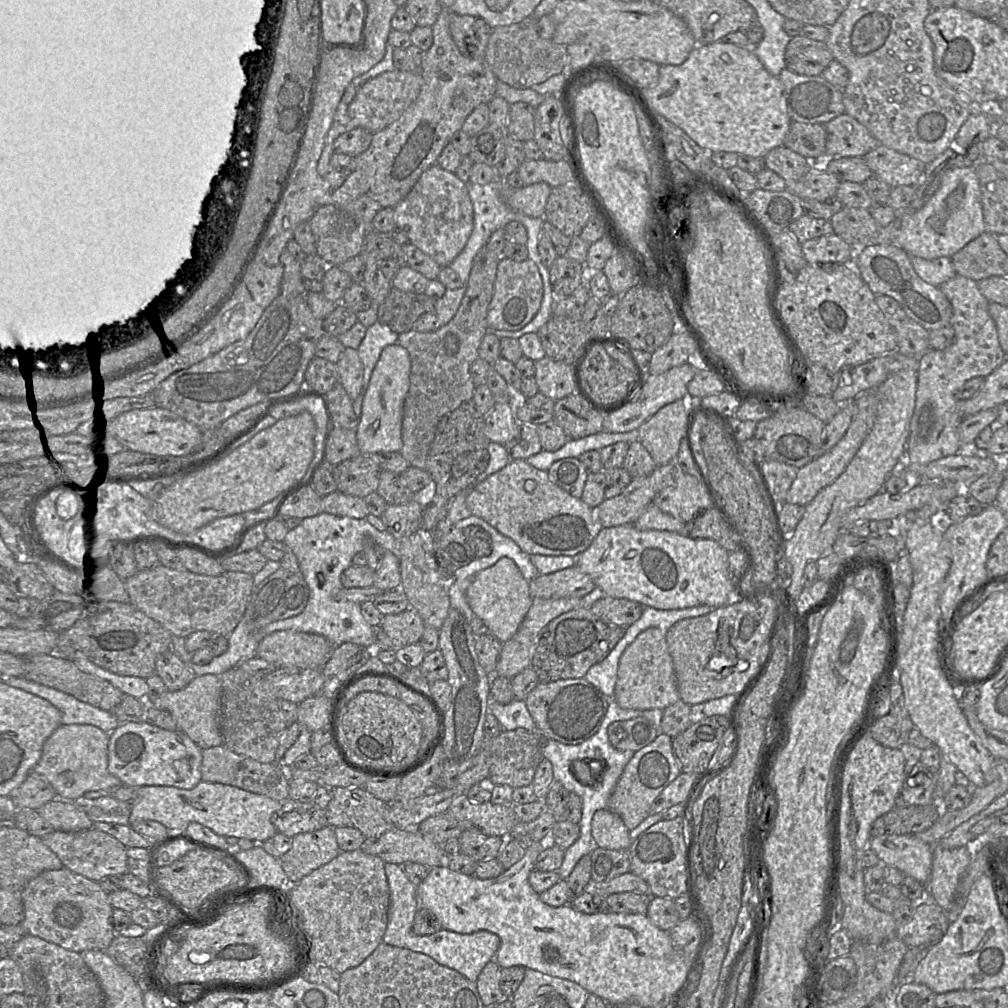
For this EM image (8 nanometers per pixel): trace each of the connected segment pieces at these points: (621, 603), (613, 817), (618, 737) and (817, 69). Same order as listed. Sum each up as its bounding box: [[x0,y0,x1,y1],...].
[[589,596,642,627],[591,808,634,849],[608,717,661,752],[785,36,834,76]]

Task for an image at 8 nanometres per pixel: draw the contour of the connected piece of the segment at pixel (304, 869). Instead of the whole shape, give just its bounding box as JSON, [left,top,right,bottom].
[279,825,340,885]

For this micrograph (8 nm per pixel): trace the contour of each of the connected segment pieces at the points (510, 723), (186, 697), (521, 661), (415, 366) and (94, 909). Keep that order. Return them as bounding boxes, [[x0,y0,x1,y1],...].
[[489,690,536,731],[152,674,223,749],[493,598,581,678],[397,247,501,468],[22,867,115,951]]

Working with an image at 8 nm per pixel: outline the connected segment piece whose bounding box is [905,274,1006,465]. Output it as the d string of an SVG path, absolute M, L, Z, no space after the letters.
M957 274L942 283L939 289L952 306L950 325L955 331L955 340L942 350L930 348L920 359L916 402L906 446L906 464L926 465L961 451L959 427L963 418L957 411L955 393L966 381L974 377L987 377L1006 358L996 324L989 313L990 302L980 293L977 281Z

